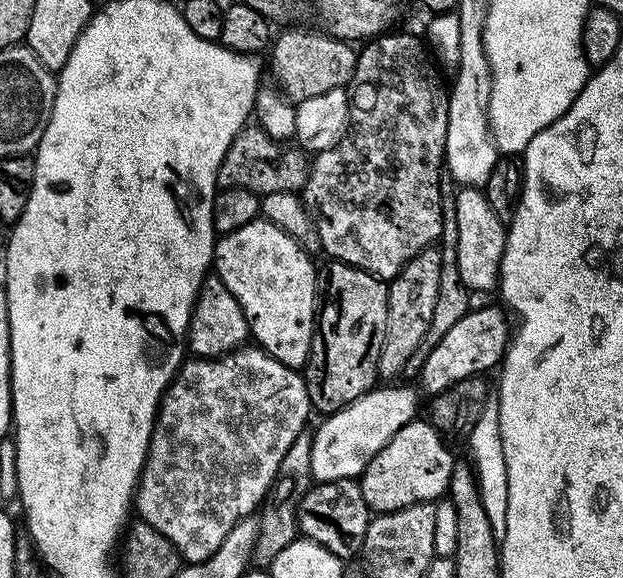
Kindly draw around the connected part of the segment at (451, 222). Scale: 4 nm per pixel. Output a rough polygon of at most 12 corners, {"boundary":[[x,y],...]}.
{"boundary":[[440,174],[439,298],[427,334],[407,358],[416,377],[443,334],[471,311],[458,272],[457,185]]}

